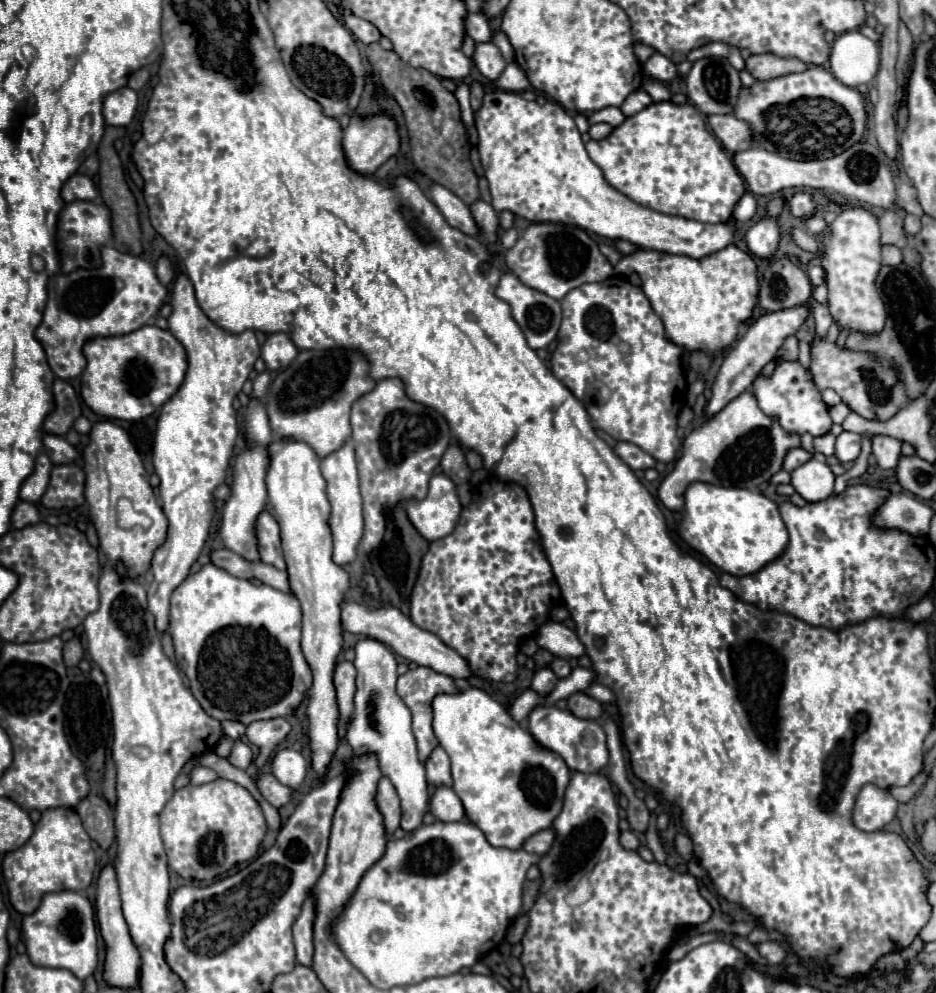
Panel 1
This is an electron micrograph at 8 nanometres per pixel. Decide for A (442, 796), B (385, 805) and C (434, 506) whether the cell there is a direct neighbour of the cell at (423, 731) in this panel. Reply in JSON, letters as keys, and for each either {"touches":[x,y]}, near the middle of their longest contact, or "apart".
{"A":"apart","B":"apart","C":"apart"}

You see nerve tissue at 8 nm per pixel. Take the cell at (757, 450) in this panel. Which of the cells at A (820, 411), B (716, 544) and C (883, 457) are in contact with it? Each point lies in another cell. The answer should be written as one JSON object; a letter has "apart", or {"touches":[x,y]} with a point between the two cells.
{"A":{"touches":[771,415]},"B":{"touches":[716,485]},"C":"apart"}

